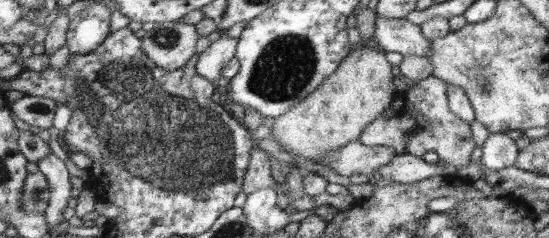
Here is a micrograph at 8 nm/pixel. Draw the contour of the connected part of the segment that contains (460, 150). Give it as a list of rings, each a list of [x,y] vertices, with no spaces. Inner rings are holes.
[[[433,75],[415,82],[417,84],[411,88],[403,86],[402,89],[398,90],[390,106],[364,129],[363,135],[359,137],[361,143],[369,147],[392,147],[396,149],[397,154],[407,153],[417,157],[421,157],[427,151],[435,151],[439,161],[459,168],[470,163],[471,152],[476,147],[476,141],[474,140],[470,123],[453,113],[451,106],[448,104],[447,91],[449,83]],[[404,135],[410,137],[407,146],[405,146]]]

